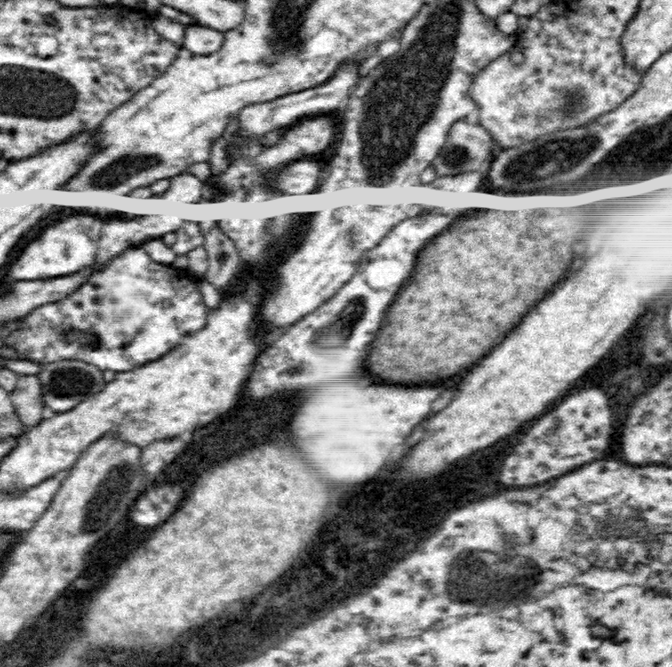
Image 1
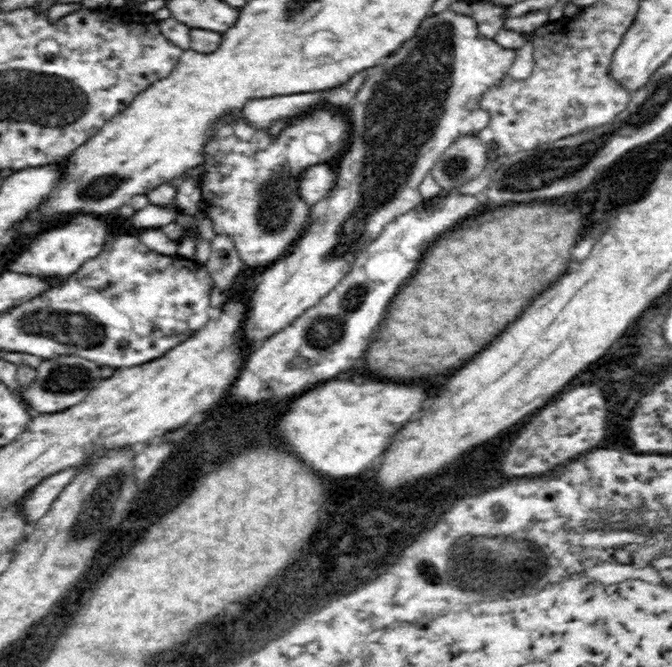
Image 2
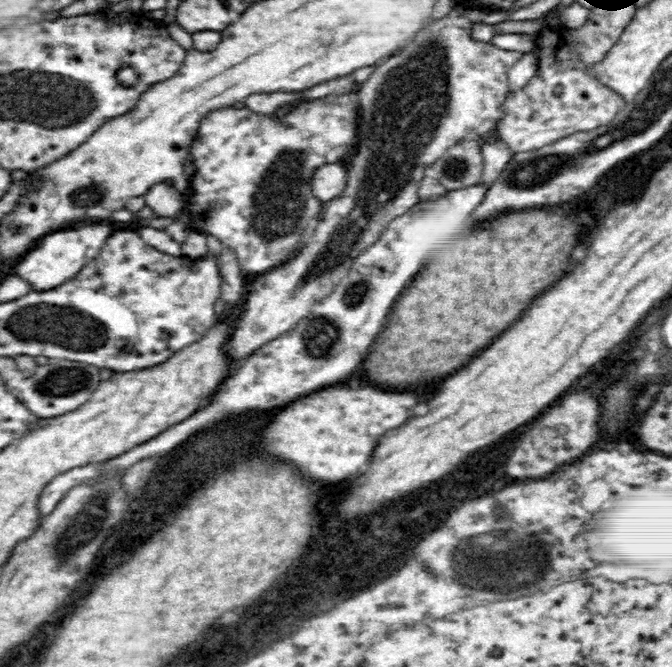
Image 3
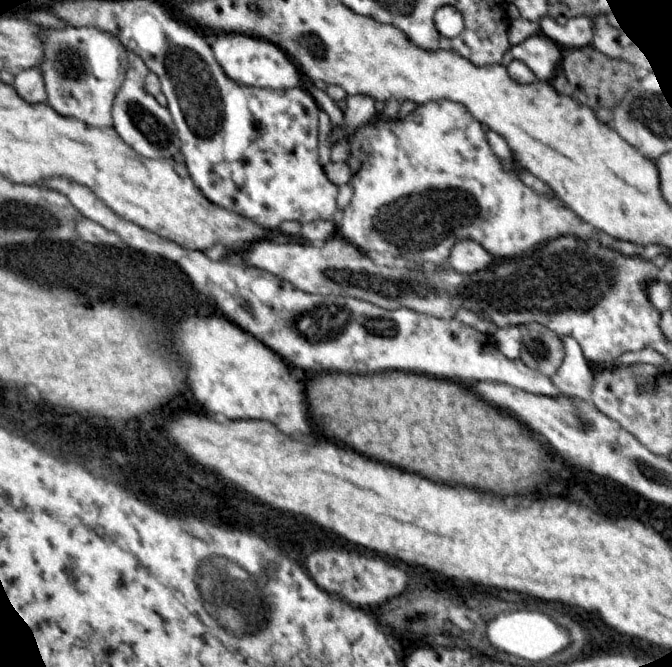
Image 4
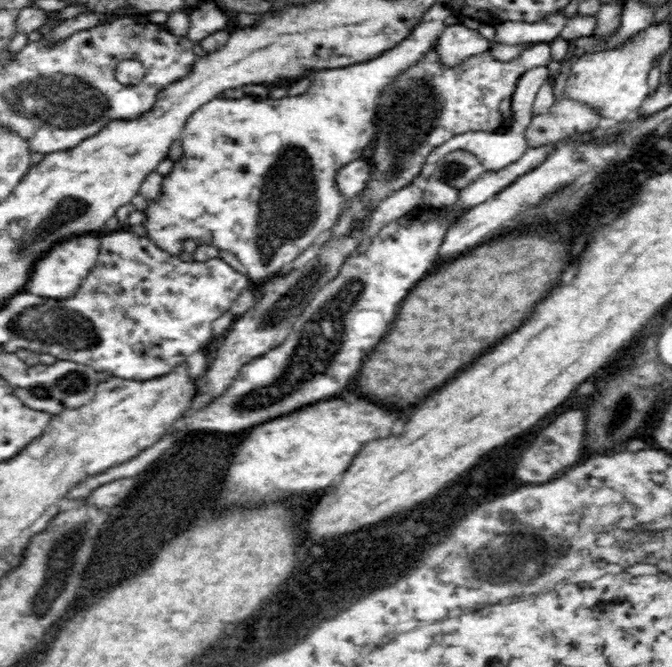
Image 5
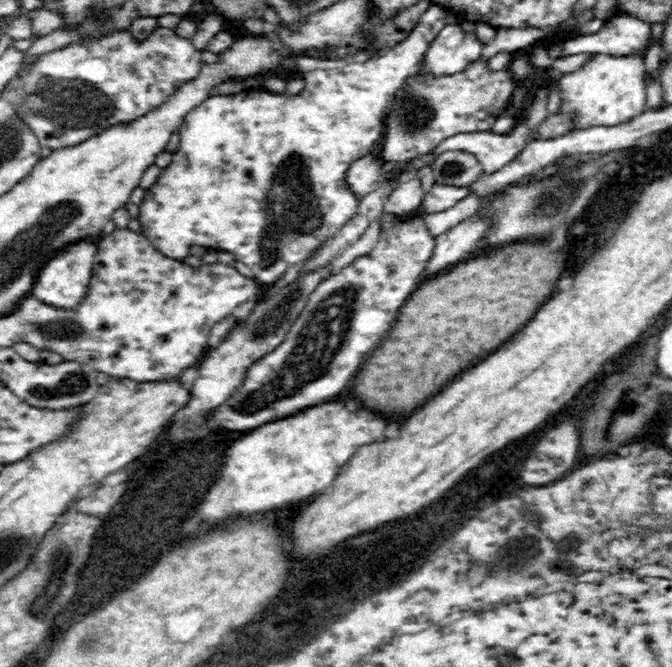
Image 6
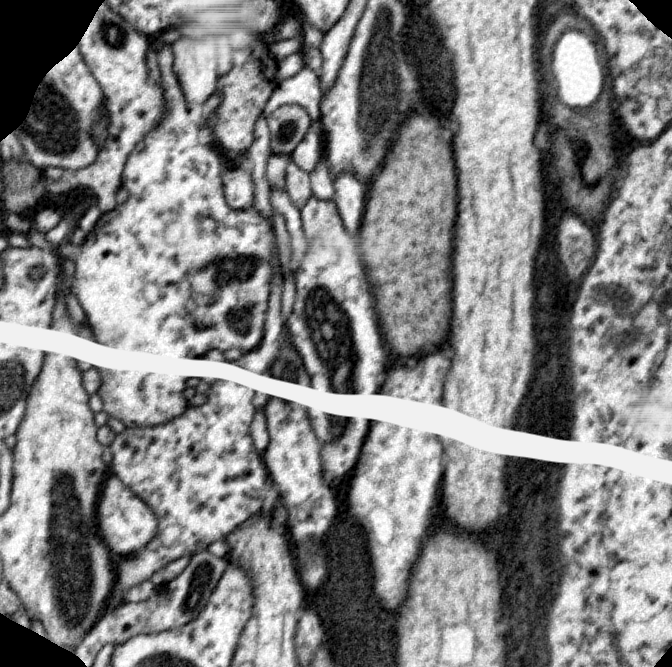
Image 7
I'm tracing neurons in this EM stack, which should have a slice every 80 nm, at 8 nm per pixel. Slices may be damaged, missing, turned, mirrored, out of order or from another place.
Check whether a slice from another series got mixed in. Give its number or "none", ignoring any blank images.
none

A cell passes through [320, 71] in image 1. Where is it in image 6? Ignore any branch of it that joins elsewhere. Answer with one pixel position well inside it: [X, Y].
[0, 247]

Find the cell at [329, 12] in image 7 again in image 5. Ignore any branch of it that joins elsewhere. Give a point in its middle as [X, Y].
[615, 81]

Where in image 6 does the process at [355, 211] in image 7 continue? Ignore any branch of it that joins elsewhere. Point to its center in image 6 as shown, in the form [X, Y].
[453, 244]

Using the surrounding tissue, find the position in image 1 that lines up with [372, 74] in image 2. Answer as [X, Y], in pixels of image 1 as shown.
[372, 67]

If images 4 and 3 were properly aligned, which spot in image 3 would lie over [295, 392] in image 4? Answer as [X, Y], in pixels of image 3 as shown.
[365, 399]

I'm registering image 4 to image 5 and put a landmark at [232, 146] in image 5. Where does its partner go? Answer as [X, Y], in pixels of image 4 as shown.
[442, 147]

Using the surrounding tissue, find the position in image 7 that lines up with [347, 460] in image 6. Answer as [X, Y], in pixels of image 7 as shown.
[442, 394]

